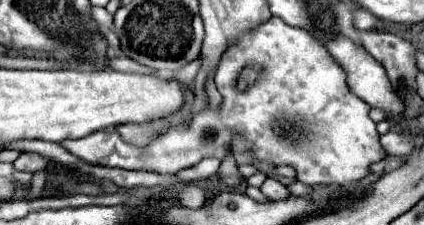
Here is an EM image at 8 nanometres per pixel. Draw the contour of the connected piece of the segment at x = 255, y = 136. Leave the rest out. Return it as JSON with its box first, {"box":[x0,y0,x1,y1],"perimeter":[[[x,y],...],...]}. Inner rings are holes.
{"box":[61,16,387,186],"perimeter":[[[277,16],[237,36],[227,46],[215,74],[215,84],[223,96],[219,108],[207,106],[193,112],[187,124],[169,126],[151,138],[147,146],[125,142],[115,128],[99,130],[73,142],[61,142],[61,146],[95,166],[175,174],[195,166],[205,156],[225,158],[231,152],[233,138],[241,136],[251,144],[255,160],[273,166],[293,166],[297,180],[307,186],[349,186],[365,178],[373,162],[387,156],[379,144],[375,122],[369,118],[371,106],[349,90],[347,72],[317,38],[285,24]],[[247,64],[257,66],[257,82],[249,86],[249,92],[239,92],[235,90],[235,78],[241,66]]]}

